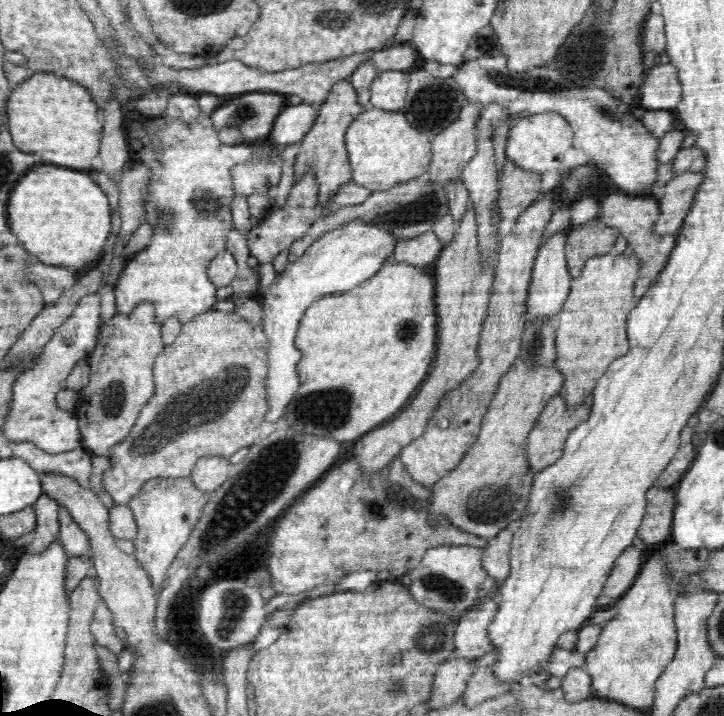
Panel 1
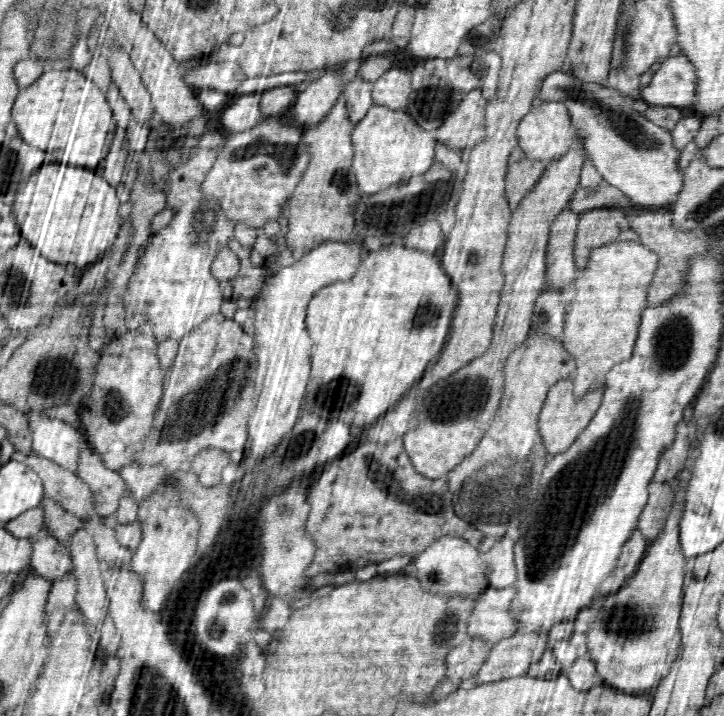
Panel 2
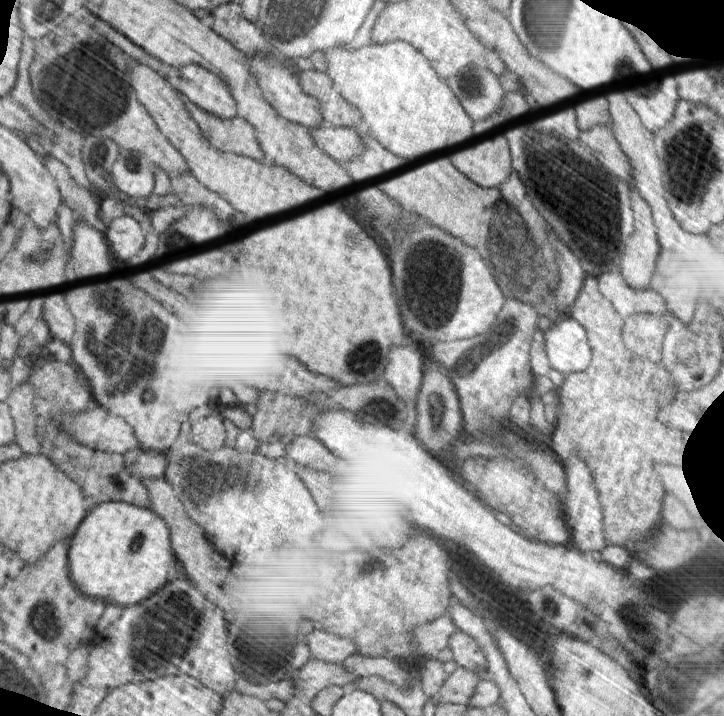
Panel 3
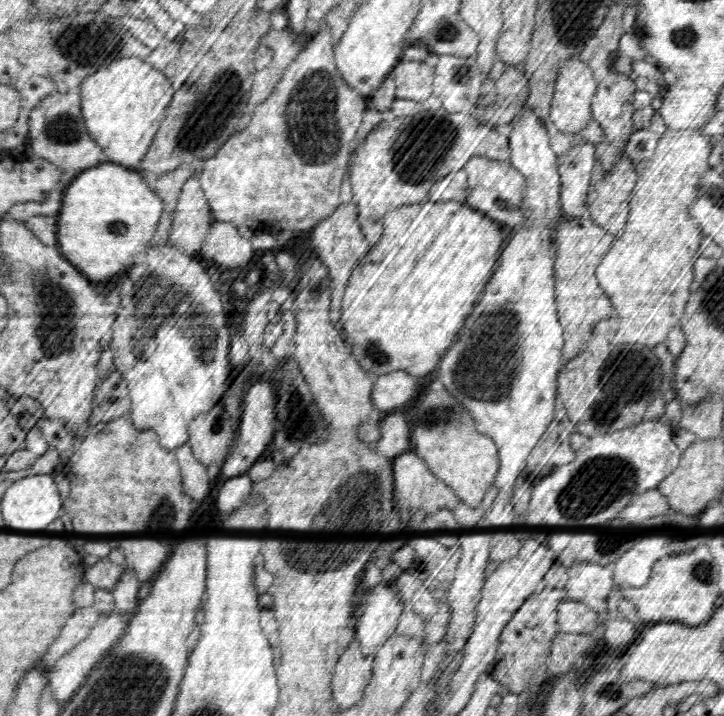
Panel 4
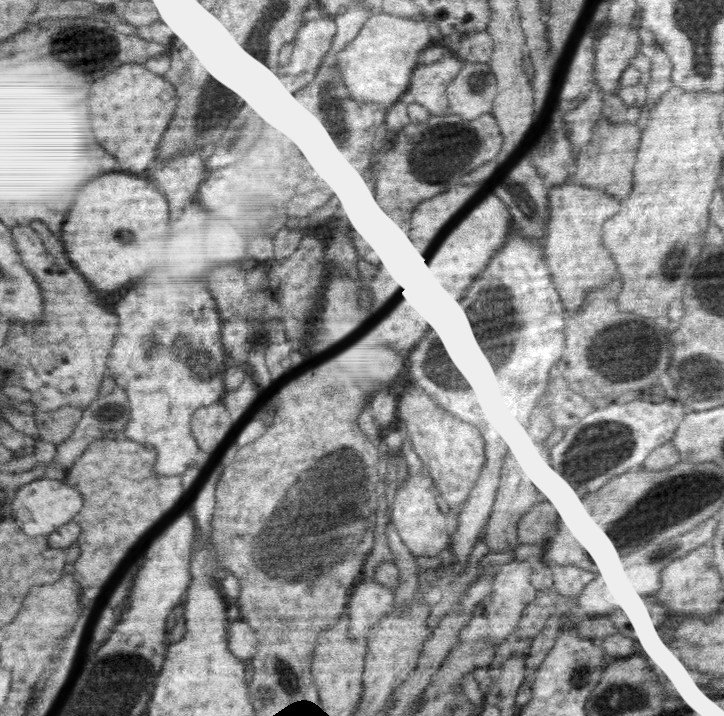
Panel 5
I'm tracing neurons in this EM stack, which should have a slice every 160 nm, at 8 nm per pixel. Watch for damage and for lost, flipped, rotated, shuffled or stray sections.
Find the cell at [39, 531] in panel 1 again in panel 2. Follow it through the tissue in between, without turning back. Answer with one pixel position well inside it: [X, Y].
[50, 558]

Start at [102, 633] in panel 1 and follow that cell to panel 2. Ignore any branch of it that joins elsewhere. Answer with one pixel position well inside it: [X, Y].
[91, 598]

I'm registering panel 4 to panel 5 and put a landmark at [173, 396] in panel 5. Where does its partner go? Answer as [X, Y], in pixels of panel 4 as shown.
[171, 390]

